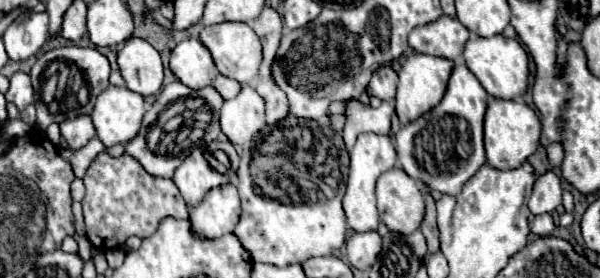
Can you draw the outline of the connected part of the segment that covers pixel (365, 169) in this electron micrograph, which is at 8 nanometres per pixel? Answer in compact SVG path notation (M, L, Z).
M360 133L354 147L350 149L350 177L346 183L346 195L344 195L344 211L348 217L348 225L354 231L374 231L378 229L378 211L376 211L376 181L378 177L392 169L396 165L396 151L390 135L378 135L378 133Z

